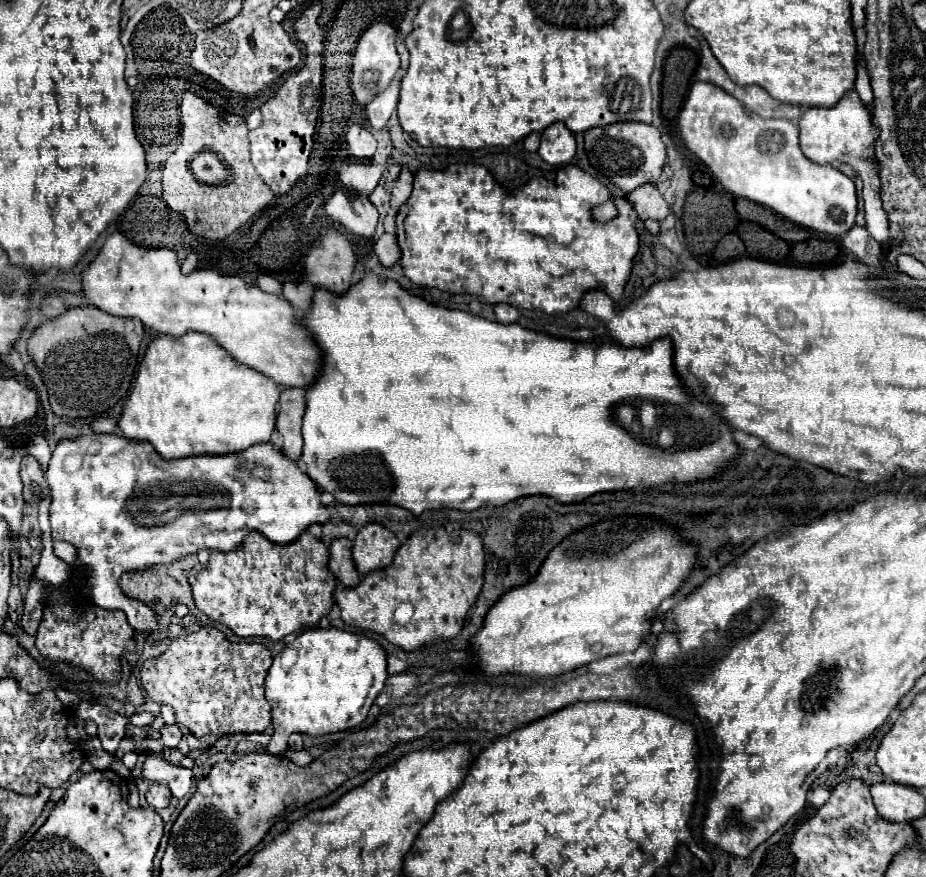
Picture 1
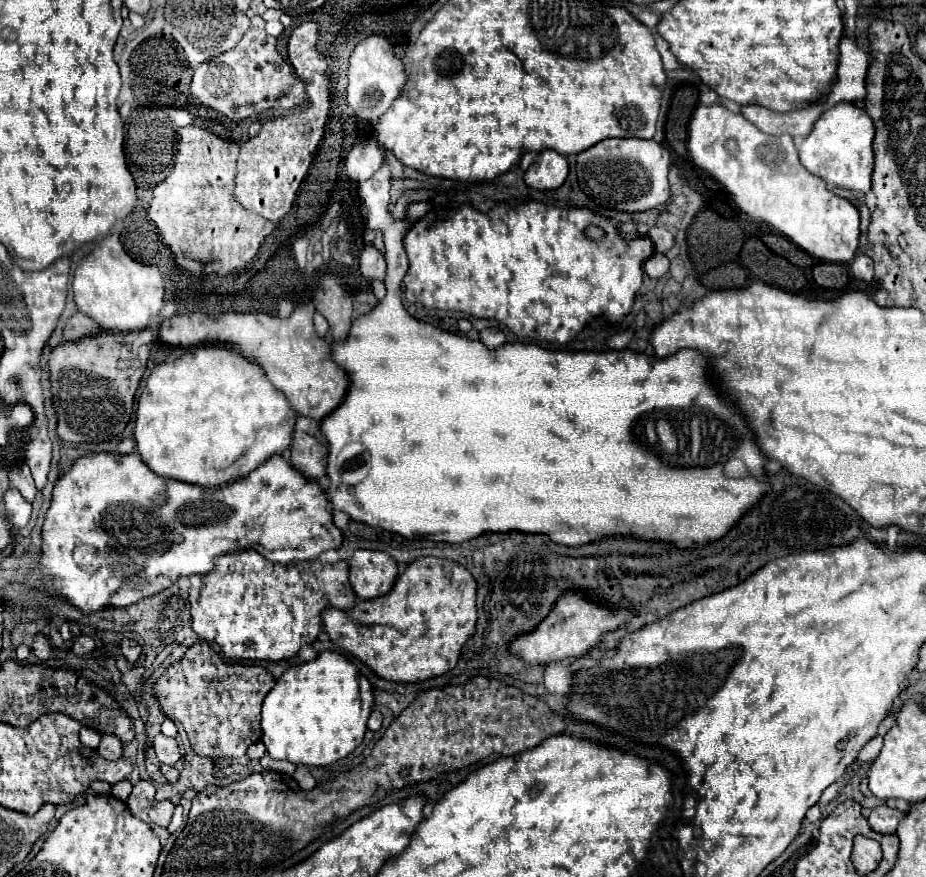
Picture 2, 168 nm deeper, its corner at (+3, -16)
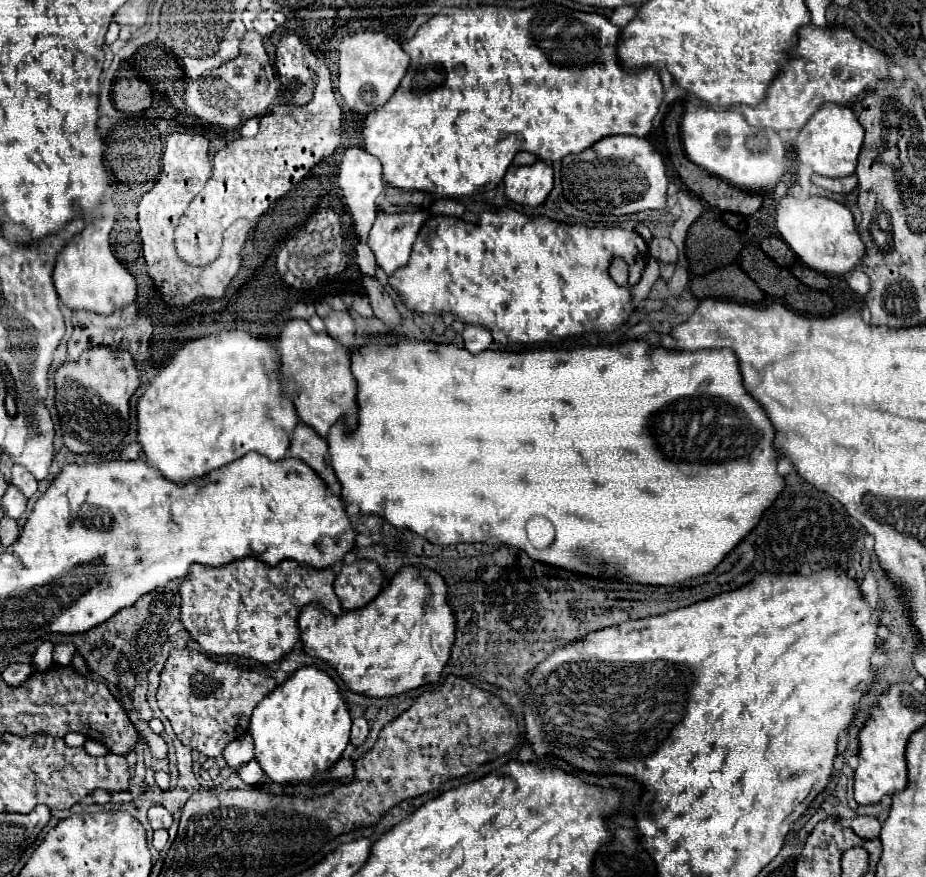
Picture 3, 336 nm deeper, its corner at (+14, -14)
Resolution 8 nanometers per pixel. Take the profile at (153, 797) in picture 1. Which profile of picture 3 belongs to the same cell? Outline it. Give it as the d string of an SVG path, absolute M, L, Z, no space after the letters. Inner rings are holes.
M152 804L148 810L148 820L154 830L158 828L170 828L172 824L172 814L162 806L162 804Z

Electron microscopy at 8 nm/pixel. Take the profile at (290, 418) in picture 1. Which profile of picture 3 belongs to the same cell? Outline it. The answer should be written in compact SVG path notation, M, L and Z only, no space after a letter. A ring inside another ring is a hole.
M300 422L294 428L290 448L288 448L288 456L298 458L304 464L308 464L326 484L336 482L336 476L334 476L334 470L332 470L330 458L328 458L328 444L310 426Z

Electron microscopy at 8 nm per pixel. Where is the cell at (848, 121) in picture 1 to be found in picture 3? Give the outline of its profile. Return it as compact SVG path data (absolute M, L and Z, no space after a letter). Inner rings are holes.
M824 104L800 130L796 138L798 162L810 166L814 174L820 176L828 176L828 178L852 176L856 170L862 140L864 140L864 128L860 126L852 108L842 104Z

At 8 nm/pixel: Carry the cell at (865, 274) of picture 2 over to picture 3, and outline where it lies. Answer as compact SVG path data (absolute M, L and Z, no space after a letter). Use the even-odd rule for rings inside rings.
M856 266L856 268L848 274L848 284L850 284L850 288L852 288L856 294L860 294L860 296L864 296L864 294L868 292L868 288L870 288L870 282L868 282L868 278L866 278L866 272L864 272L860 266Z

